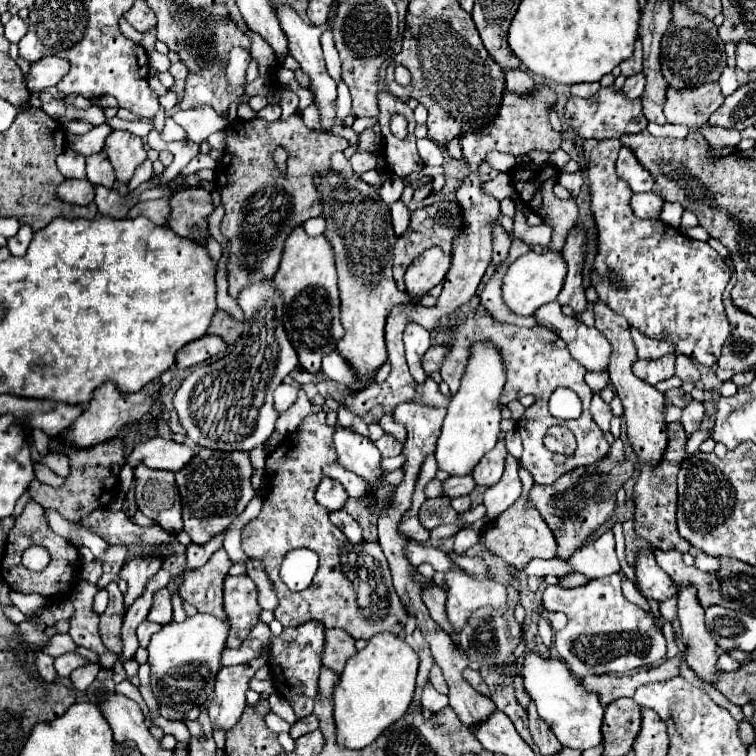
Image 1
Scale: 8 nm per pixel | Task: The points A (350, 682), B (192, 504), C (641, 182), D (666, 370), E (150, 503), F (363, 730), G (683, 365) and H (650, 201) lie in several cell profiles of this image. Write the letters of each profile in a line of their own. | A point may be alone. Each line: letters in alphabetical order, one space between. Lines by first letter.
A F
B
C
D
E
G
H

